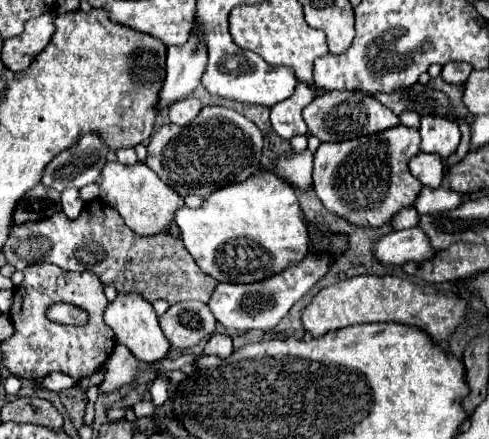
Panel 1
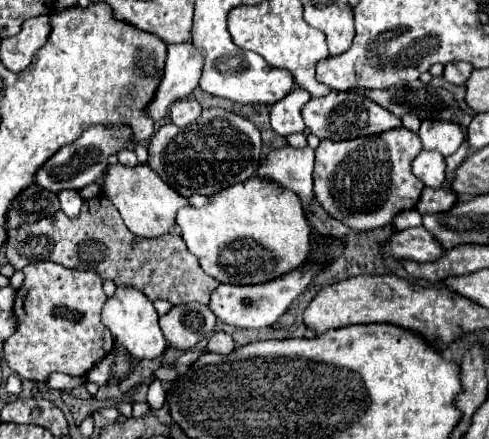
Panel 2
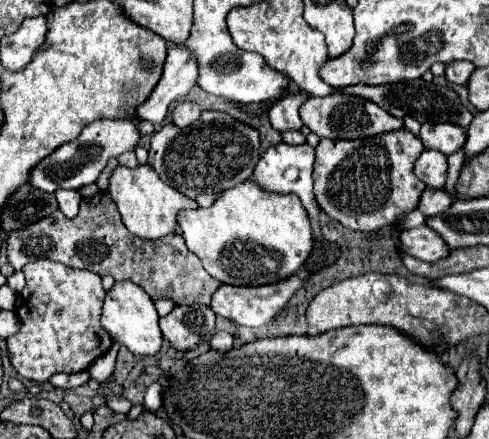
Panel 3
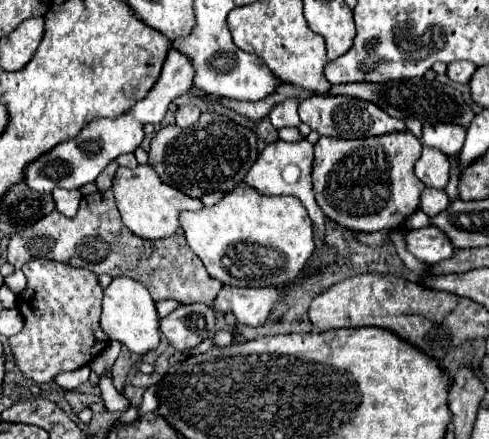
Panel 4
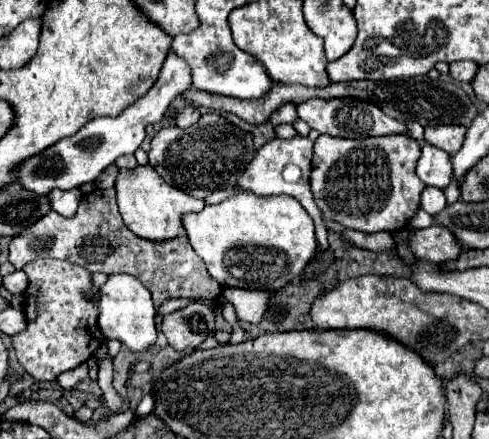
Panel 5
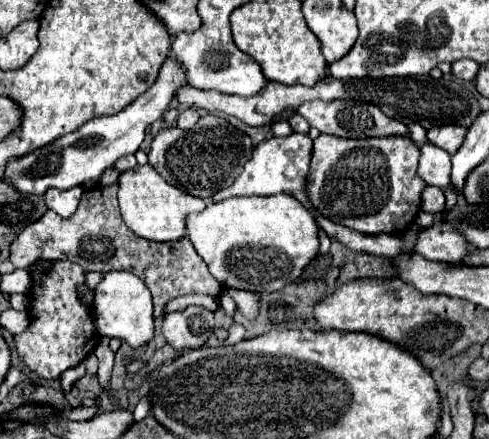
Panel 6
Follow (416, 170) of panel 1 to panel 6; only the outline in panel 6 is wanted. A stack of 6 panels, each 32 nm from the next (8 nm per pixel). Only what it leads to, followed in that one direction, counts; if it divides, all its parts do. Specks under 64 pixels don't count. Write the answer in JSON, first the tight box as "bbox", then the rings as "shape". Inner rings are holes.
{"bbox":[418,144,450,188],"shape":[[[434,144],[422,146],[422,158],[418,166],[418,174],[426,184],[448,188],[450,184],[450,154]]]}

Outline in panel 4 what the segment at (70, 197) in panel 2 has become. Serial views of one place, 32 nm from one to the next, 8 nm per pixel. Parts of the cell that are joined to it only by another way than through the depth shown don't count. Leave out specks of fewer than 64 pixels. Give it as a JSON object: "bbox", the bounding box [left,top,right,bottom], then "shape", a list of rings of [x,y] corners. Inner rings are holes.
{"bbox":[52,188,80,218],"shape":[[[56,188],[52,192],[54,196],[54,204],[56,204],[56,210],[60,214],[64,214],[66,218],[72,218],[76,212],[78,212],[78,204],[80,204],[80,190],[62,190],[62,188]]]}

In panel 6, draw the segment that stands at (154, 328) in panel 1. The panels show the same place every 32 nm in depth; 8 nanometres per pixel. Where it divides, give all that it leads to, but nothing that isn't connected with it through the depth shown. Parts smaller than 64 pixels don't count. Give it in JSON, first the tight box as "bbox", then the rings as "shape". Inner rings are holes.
{"bbox":[94,272,154,348],"shape":[[[108,272],[102,274],[102,280],[94,288],[94,324],[102,336],[120,338],[132,348],[144,346],[154,338],[154,318],[152,318],[152,296],[146,284],[132,272]]]}

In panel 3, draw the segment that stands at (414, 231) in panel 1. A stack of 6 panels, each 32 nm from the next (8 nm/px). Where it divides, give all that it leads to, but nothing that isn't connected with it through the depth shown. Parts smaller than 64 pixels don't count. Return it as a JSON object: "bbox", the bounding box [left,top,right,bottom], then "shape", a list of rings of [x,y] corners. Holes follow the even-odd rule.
{"bbox":[400,226,450,264],"shape":[[[428,226],[402,230],[400,246],[410,256],[414,256],[422,262],[430,262],[430,264],[448,256],[448,252],[450,252],[448,244],[444,244],[444,240],[440,240],[440,236],[436,236],[436,232],[432,232],[432,228],[428,228]]]}

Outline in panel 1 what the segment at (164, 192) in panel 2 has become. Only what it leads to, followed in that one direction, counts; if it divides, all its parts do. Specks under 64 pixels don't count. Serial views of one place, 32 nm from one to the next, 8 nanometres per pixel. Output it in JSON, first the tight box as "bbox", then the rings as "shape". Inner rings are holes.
{"bbox":[100,162,184,236],"shape":[[[108,162],[102,170],[102,180],[100,180],[100,198],[112,208],[120,212],[124,218],[124,224],[140,236],[154,236],[160,232],[166,232],[170,224],[174,222],[174,214],[178,208],[184,206],[184,198],[172,188],[168,188],[156,172],[152,172],[146,164],[138,162],[134,166],[124,166],[120,162]]]}

